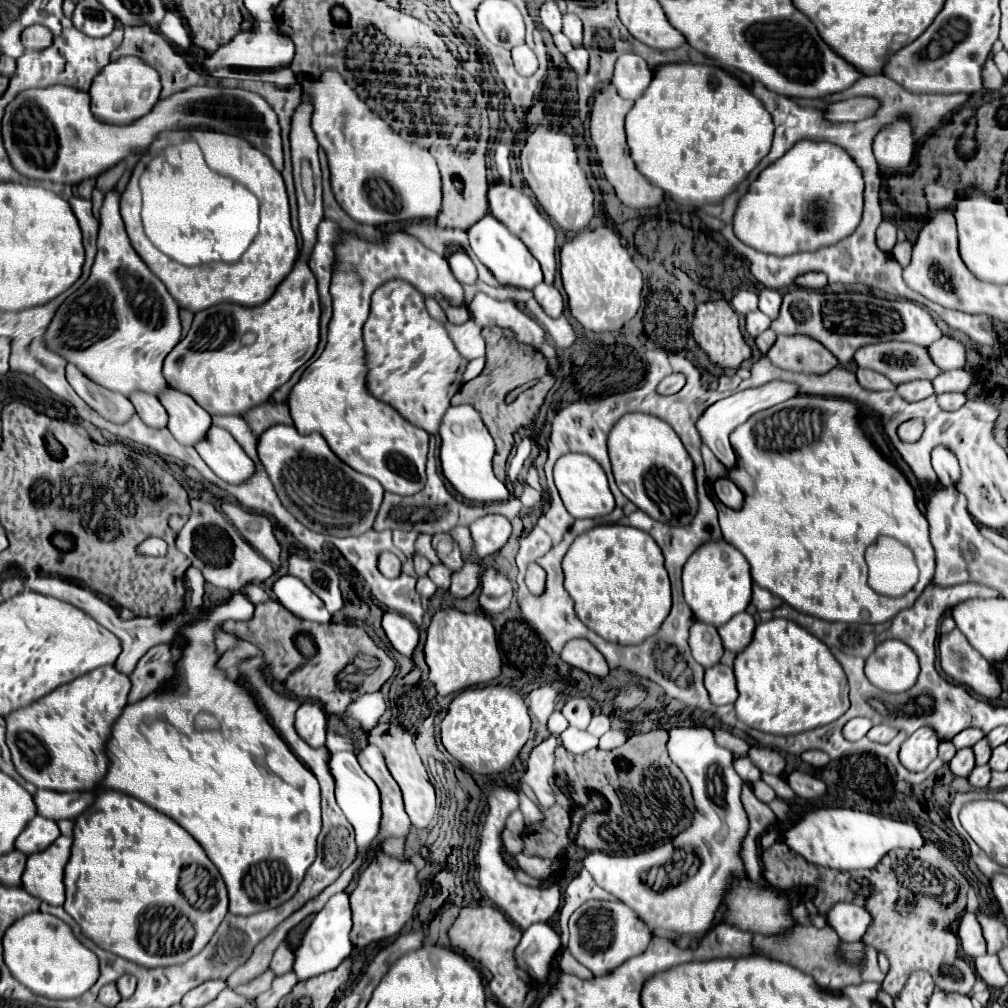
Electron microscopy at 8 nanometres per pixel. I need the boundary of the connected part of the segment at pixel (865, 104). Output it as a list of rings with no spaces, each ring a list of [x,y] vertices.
[[[850,98],[846,102],[832,102],[824,108],[824,118],[828,122],[858,122],[872,116],[876,102],[872,98]]]

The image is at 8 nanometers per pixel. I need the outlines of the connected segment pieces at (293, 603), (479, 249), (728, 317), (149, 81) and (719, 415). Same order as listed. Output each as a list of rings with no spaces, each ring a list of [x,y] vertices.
[[[282,576],[274,582],[274,594],[278,602],[290,610],[294,616],[310,620],[310,622],[320,622],[326,624],[330,622],[330,612],[324,608],[324,602],[314,596],[296,576]]]
[[[486,214],[472,228],[468,228],[468,242],[470,242],[470,248],[476,254],[476,258],[494,274],[498,284],[532,290],[536,284],[542,282],[540,264],[528,252],[524,242],[520,242],[516,236],[512,236],[512,232],[508,232],[508,228],[504,228],[504,224],[500,224],[494,216]]]
[[[714,300],[704,302],[696,308],[696,318],[692,324],[692,336],[698,342],[698,346],[710,356],[714,364],[720,364],[724,368],[738,368],[744,360],[750,358],[750,346],[744,342],[740,326],[738,326],[738,314],[726,300]]]
[[[122,56],[102,68],[88,94],[92,96],[92,114],[98,120],[108,124],[132,124],[154,108],[160,98],[160,90],[160,76],[152,66],[138,56]]]
[[[768,382],[764,386],[758,386],[758,388],[748,388],[748,390],[740,390],[740,392],[734,392],[732,396],[726,396],[718,402],[714,402],[712,406],[708,406],[704,410],[704,414],[698,418],[696,422],[696,430],[702,438],[702,442],[714,452],[716,458],[727,468],[730,469],[736,464],[736,456],[730,442],[728,442],[728,436],[740,426],[744,424],[752,414],[760,412],[760,410],[766,410],[770,406],[776,406],[792,396],[798,394],[798,386],[796,384],[790,384],[790,382]]]

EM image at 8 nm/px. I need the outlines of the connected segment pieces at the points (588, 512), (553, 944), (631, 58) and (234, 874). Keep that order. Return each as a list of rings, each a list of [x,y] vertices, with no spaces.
[[[586,454],[560,456],[560,460],[554,464],[554,484],[558,488],[558,494],[560,494],[566,510],[574,518],[596,518],[596,516],[606,516],[614,510],[614,496],[608,488],[606,474],[604,474],[602,466]]]
[[[532,924],[522,932],[522,940],[516,946],[516,960],[534,980],[546,982],[552,956],[560,946],[560,936],[548,924]]]
[[[622,54],[616,60],[612,84],[618,88],[618,94],[628,100],[640,98],[646,86],[652,80],[652,70],[648,68],[646,60],[638,54]]]
[[[232,592],[228,596],[228,600],[224,600],[222,604],[216,604],[216,606],[210,606],[210,608],[200,606],[200,608],[196,608],[192,612],[192,618],[186,624],[182,624],[180,630],[178,630],[178,636],[182,636],[184,642],[186,642],[184,648],[182,648],[182,658],[176,662],[176,678],[178,680],[174,682],[172,688],[160,692],[160,696],[148,696],[148,700],[140,700],[140,704],[126,704],[124,706],[124,712],[120,714],[120,720],[116,720],[116,724],[112,724],[112,736],[108,738],[108,762],[110,762],[108,764],[108,776],[100,782],[100,788],[120,790],[124,794],[136,796],[138,800],[146,802],[148,806],[156,808],[158,812],[170,816],[180,826],[184,826],[194,836],[194,840],[204,848],[204,852],[212,860],[212,864],[220,870],[220,874],[222,874],[222,878],[226,882],[226,888],[228,888],[230,912],[232,914],[256,914],[256,912],[262,912],[262,910],[276,908],[276,906],[284,904],[286,900],[290,900],[296,894],[296,890],[298,890],[298,886],[300,886],[300,882],[302,882],[308,866],[316,858],[316,838],[318,838],[320,826],[322,826],[322,820],[320,820],[320,786],[318,786],[318,780],[292,754],[292,750],[286,746],[286,742],[278,736],[278,732],[266,720],[266,716],[258,708],[252,692],[242,682],[230,680],[226,676],[226,672],[216,666],[216,662],[218,662],[220,656],[216,654],[216,646],[214,646],[214,638],[216,638],[214,628],[220,626],[220,624],[224,624],[226,620],[248,620],[250,614],[254,614],[254,604],[242,592],[238,592],[238,594]]]

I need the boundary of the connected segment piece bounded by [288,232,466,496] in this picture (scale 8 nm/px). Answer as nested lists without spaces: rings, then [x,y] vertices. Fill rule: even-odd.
[[[346,232],[344,240],[336,244],[336,268],[332,268],[332,284],[330,284],[330,296],[332,296],[332,318],[328,324],[328,342],[324,352],[316,362],[312,362],[298,384],[292,388],[288,396],[290,414],[294,420],[294,426],[300,434],[312,434],[320,432],[324,440],[328,442],[330,450],[344,460],[348,466],[352,466],[356,472],[376,478],[386,492],[410,496],[424,488],[426,484],[426,454],[428,454],[428,432],[422,428],[412,426],[408,420],[404,420],[392,406],[372,398],[366,390],[366,362],[364,362],[364,344],[362,344],[362,324],[368,318],[370,308],[370,296],[372,292],[388,282],[390,278],[404,278],[410,282],[424,298],[436,298],[440,294],[444,300],[448,300],[452,306],[464,306],[464,290],[462,284],[452,276],[452,270],[446,262],[446,258],[438,256],[420,240],[414,240],[414,236],[408,236],[406,232],[386,232],[378,240],[370,242],[366,238],[360,238],[358,234]]]

